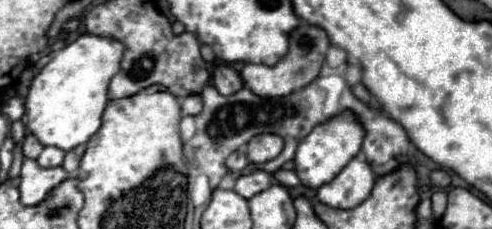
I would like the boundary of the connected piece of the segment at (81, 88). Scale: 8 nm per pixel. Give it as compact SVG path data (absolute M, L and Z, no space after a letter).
M81 33L75 41L53 51L49 61L33 77L25 105L29 103L29 131L43 143L71 151L87 143L103 123L111 79L119 73L123 43L99 33Z

